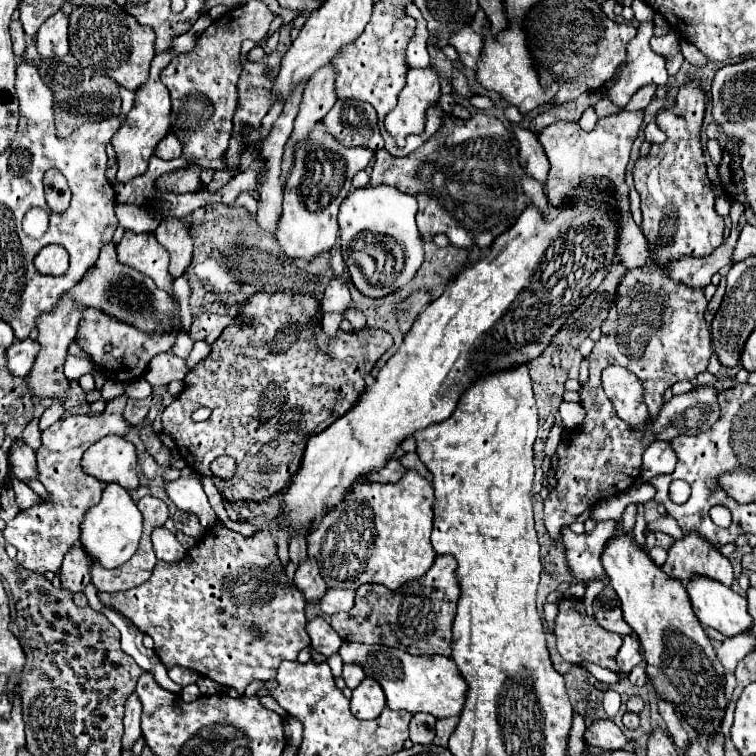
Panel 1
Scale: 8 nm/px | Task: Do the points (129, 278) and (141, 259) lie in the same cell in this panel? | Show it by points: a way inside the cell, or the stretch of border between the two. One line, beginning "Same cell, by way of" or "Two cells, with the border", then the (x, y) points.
Two cells, with the border (115, 247), (119, 263), (128, 265), (143, 275), (148, 275), (159, 289), (168, 292), (177, 301)

